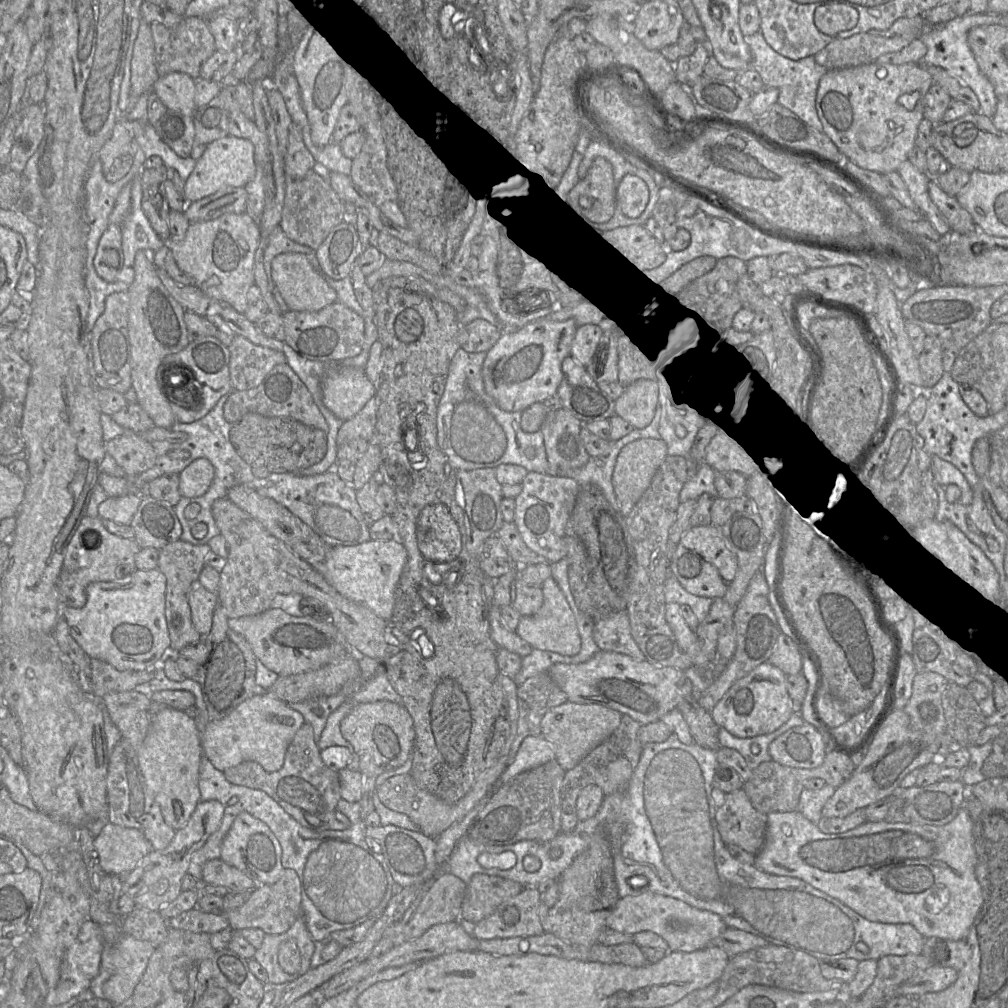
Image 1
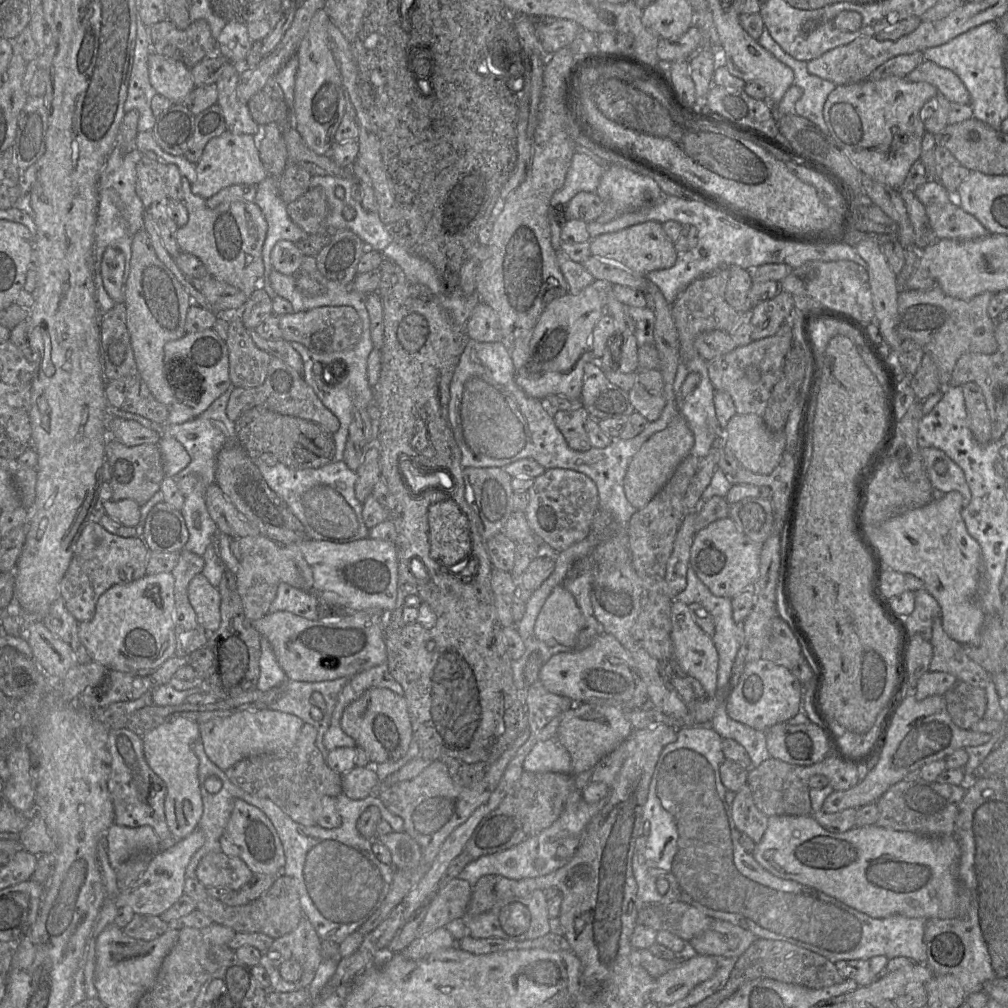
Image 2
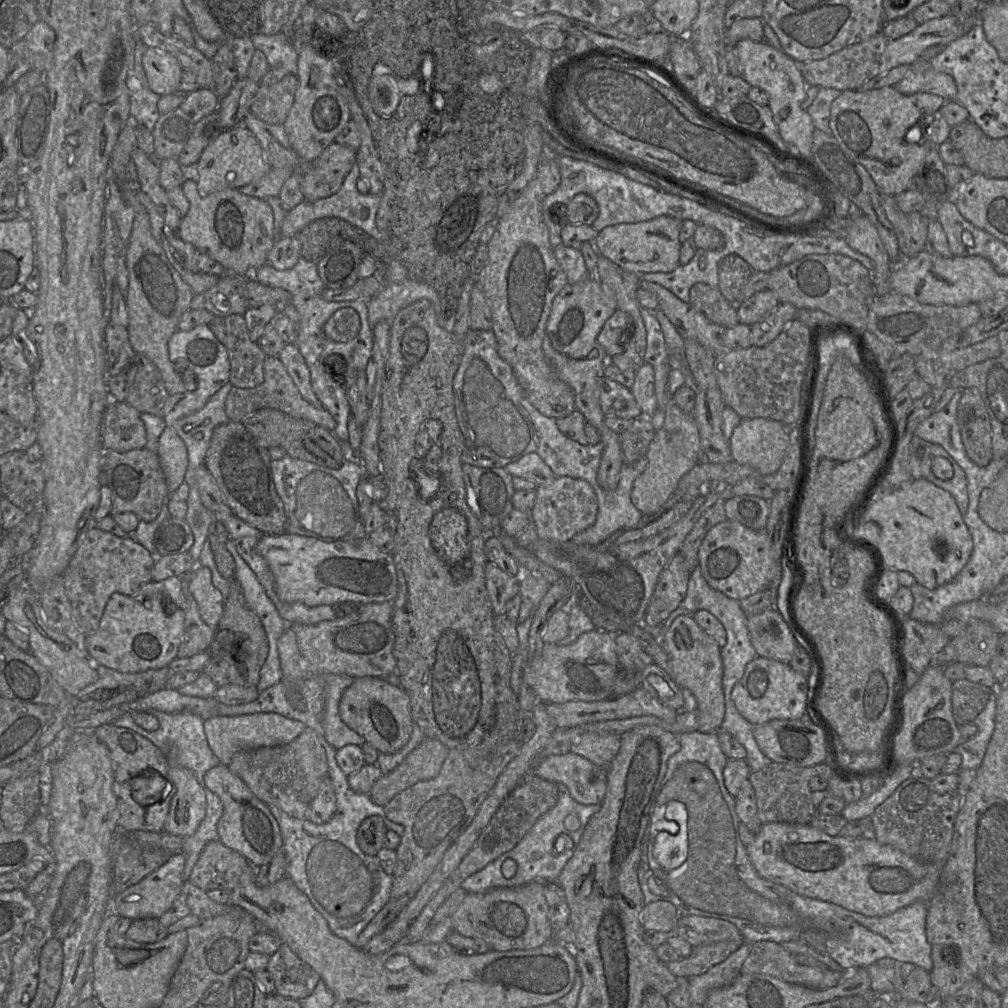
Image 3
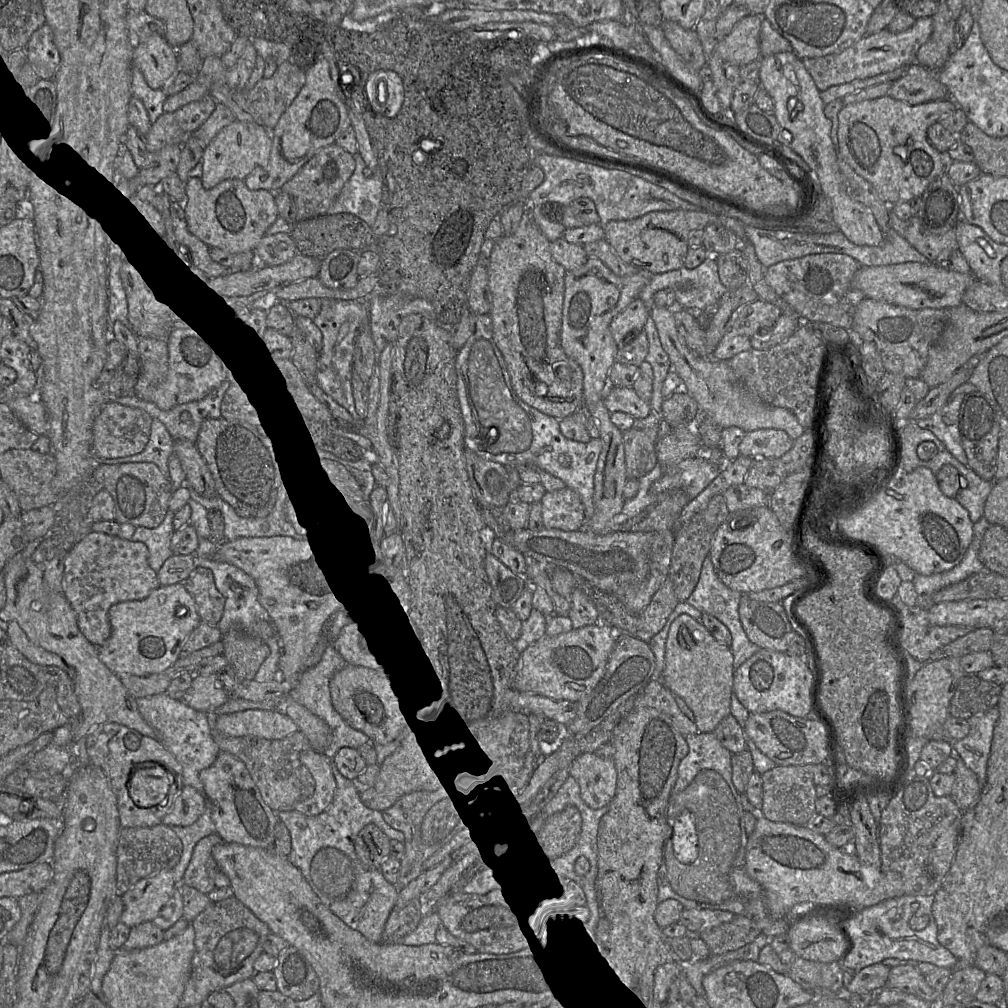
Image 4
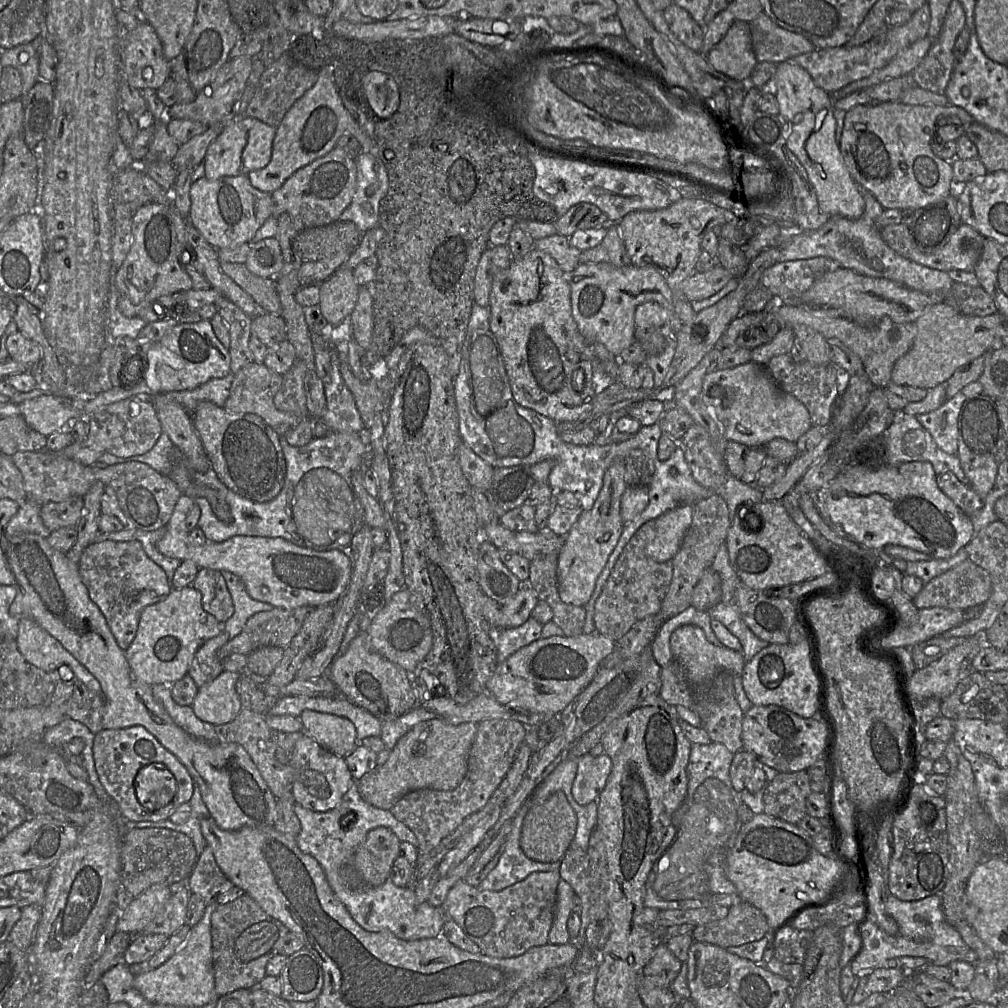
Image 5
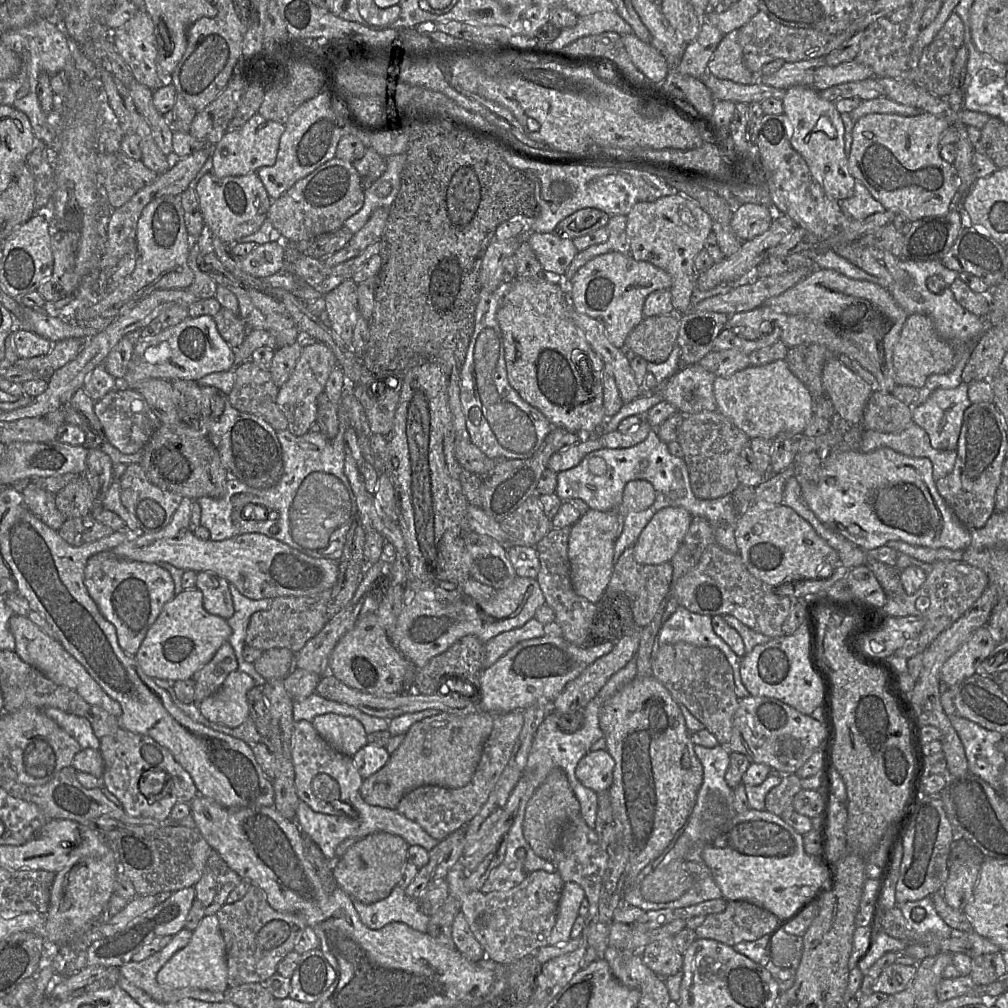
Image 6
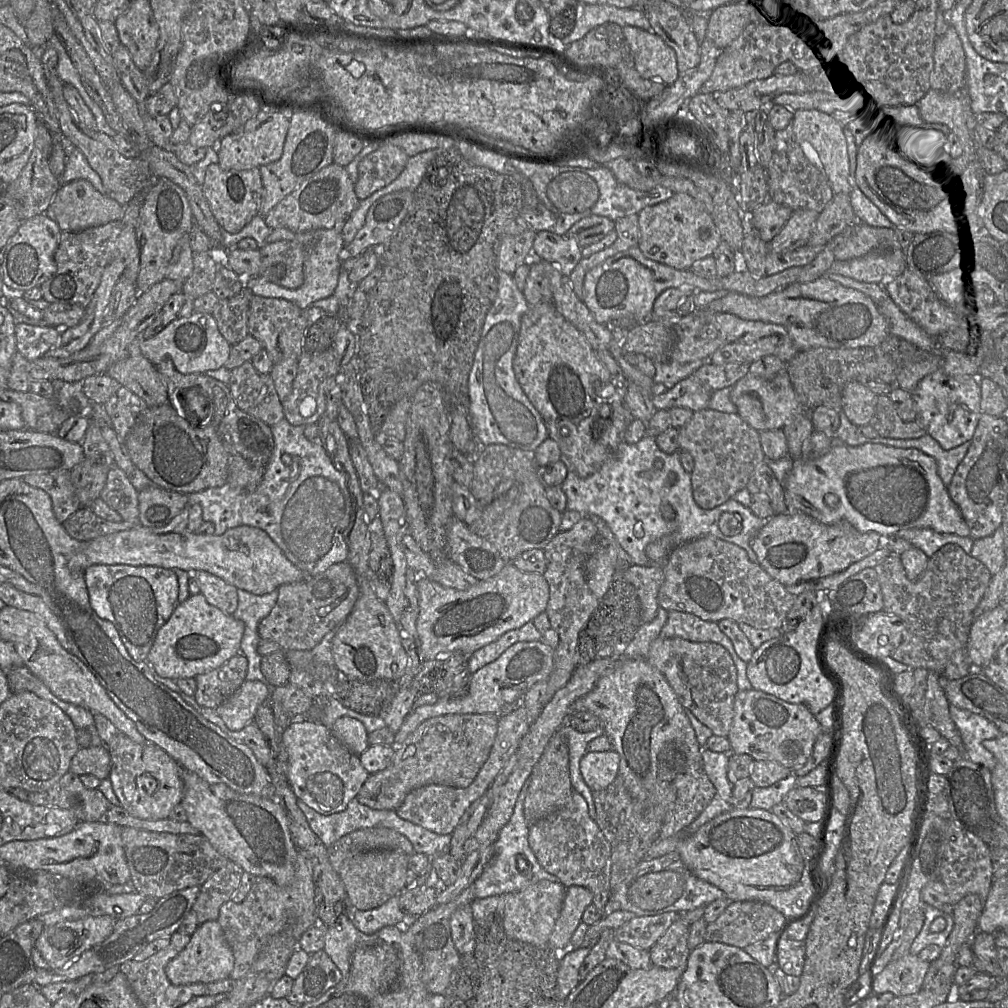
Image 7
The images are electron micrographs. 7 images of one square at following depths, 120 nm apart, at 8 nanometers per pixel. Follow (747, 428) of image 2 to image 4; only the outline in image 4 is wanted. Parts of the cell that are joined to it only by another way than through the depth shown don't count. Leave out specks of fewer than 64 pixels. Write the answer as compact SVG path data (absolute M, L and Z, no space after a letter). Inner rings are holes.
M758 429L745 434L739 452L753 459L776 459L790 451L793 442L783 430Z

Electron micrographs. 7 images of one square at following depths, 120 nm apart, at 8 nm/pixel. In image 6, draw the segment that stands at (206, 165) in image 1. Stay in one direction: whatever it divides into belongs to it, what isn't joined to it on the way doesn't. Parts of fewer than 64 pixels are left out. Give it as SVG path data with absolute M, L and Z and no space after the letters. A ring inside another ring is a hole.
M253 115L243 126L228 129L222 139L212 148L211 172L218 178L243 176L255 173L261 167L273 166L276 161L280 138L285 125Z

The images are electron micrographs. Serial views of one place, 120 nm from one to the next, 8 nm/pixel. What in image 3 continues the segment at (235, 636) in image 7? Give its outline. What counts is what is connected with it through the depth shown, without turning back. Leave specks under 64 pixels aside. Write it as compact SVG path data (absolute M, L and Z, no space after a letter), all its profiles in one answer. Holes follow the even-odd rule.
M182 577L151 581L133 596L113 593L107 601L98 629L86 635L88 656L95 665L106 666L122 673L166 667L177 658L183 639L184 610Z

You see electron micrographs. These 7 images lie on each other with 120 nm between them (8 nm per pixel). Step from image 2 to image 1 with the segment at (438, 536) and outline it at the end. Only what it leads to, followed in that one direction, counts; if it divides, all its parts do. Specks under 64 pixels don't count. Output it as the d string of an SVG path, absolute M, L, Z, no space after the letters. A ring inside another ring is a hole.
M442 503L426 506L417 522L418 547L429 562L450 563L463 549L460 529Z

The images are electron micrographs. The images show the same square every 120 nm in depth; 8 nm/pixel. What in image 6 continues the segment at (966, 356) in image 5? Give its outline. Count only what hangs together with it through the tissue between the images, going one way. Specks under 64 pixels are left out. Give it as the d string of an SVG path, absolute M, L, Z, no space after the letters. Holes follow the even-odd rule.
M918 313L909 315L893 353L897 385L912 386L920 390L929 376L949 372L954 366L954 359L952 346L938 335L929 316Z

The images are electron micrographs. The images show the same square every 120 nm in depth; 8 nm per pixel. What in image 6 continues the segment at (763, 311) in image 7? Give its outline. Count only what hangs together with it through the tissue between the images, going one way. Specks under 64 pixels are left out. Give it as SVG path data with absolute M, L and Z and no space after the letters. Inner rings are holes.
M814 268L801 282L763 305L773 310L802 315L833 329L841 338L860 347L868 356L868 371L877 380L875 390L891 394L897 386L893 367L894 348L909 315L887 288L867 280L849 278L835 270Z

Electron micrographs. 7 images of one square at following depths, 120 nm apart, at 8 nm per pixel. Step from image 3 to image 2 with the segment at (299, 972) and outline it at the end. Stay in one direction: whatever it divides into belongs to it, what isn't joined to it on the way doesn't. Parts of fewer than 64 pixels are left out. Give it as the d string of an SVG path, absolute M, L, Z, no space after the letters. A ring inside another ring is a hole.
M303 917L297 927L290 933L274 939L270 948L262 953L260 965L263 966L271 982L271 989L276 992L292 992L301 989L308 989L314 980L316 971L323 957L321 955L321 939L317 935L314 927L308 919ZM294 959L298 961L302 967L302 975L297 981L289 982L282 978L280 974L280 966L286 961Z

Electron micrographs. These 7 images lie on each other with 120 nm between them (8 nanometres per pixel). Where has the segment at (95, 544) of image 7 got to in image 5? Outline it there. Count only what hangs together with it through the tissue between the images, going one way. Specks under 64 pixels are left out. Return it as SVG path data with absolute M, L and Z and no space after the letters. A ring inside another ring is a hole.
M182 494L179 497L167 524L167 531L157 543L158 551L164 556L175 558L179 561L191 561L198 568L229 571L242 580L247 593L252 599L268 603L273 607L292 609L300 606L309 606L314 608L324 604L333 604L347 587L352 572L352 561L348 550L318 551L297 546L283 538L256 536L233 536L219 543L192 544L188 538L189 532L185 526L185 520L194 503L194 499L187 495Z

